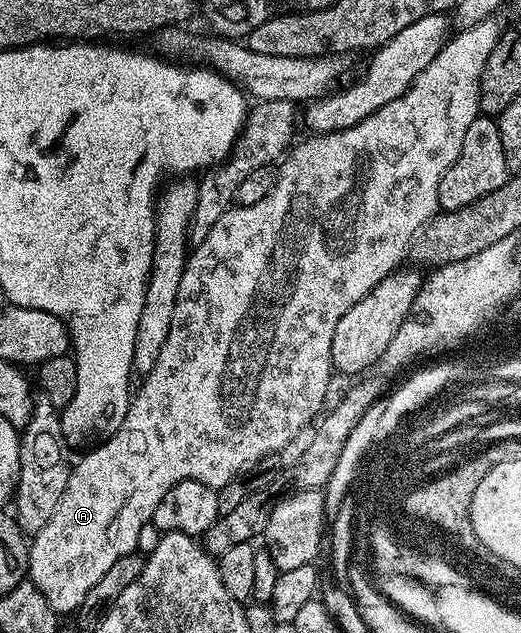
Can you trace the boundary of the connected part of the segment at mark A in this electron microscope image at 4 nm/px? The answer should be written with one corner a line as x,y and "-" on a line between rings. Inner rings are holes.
495,18
482,20
481,22
477,22
477,26
462,28
459,31
456,31
454,35
448,39
447,43
443,45
443,49
437,54
437,58
433,58
433,62
429,62
429,66
425,66
425,70
421,70
421,74
417,74
417,78
409,86
409,90
405,90
405,94
401,98
393,98
393,102
385,102
385,106
381,106
381,110
369,114
369,118
357,122
357,126
349,126
345,130
337,130
336,132
311,134
308,135
308,140
301,141
302,139
300,139
298,143
290,149
286,159
278,165
277,182
273,186
273,190
269,194
265,194
265,198
261,198
261,202
256,202
254,206
245,206
244,208
238,206
231,207
228,212
221,214
221,218
217,218
217,226
213,226
213,230
209,230
209,235
205,237
205,242
194,245
193,251
187,257
185,274
181,274
181,290
177,290
177,310
173,310
173,326
169,326
169,338
165,338
165,347
161,350
161,355
157,360
157,366
155,366
151,372
146,373
146,376
142,379
144,380
143,385
141,385
140,388
138,385
137,391
132,395
131,405
125,414
125,422
121,422
117,434
106,437
106,439
98,446
92,447
90,451
83,454
88,454
88,456
81,457
79,464
77,460
77,463
71,469
71,477
65,486
65,494
61,494
61,502
57,506
57,510
53,510
53,518
49,518
49,522
45,522
45,526
41,526
41,530
34,533
33,539
30,541
27,554
27,571
29,573
30,583
35,584
37,590
41,590
41,594
45,594
45,602
49,602
49,606
56,614
71,612
74,608
75,611
82,609
85,594
89,594
89,590
93,590
93,586
97,586
97,582
101,582
105,570
109,570
109,566
113,566
113,562
117,562
117,558
132,555
132,553
136,551
137,534
141,534
141,526
151,523
153,510
157,510
157,505
161,503
161,498
165,498
165,494
169,494
169,490
173,490
173,486
177,486
177,482
192,480
193,482
201,482
205,486
209,486
216,490
221,489
227,485
233,477
239,475
240,472
248,472
248,470
254,468
259,461
266,460
279,454
298,431
308,427
308,425
324,411
324,406
322,404
324,401
324,393
326,386
329,383
329,378
333,373
331,366
331,359
333,358
333,330
337,330
337,322
341,322
341,318
345,318
345,310
357,306
357,302
361,302
361,298
365,298
365,294
369,294
369,290
373,290
373,286
377,286
377,282
384,280
390,272
396,271
396,269
402,265
399,264
402,260
406,261
408,259
411,251
411,243
415,240
416,232
418,232
423,225
430,222
440,211
439,199
437,198
437,186
441,182
445,170
449,170
449,166
453,166
457,154
461,154
461,142
465,142
465,130
469,130
470,124
481,115
479,110
479,83
481,82
481,74
485,67
485,62
488,61
489,54
492,53
493,46
497,44
501,33
501,26
499,26
496,20
497,19

